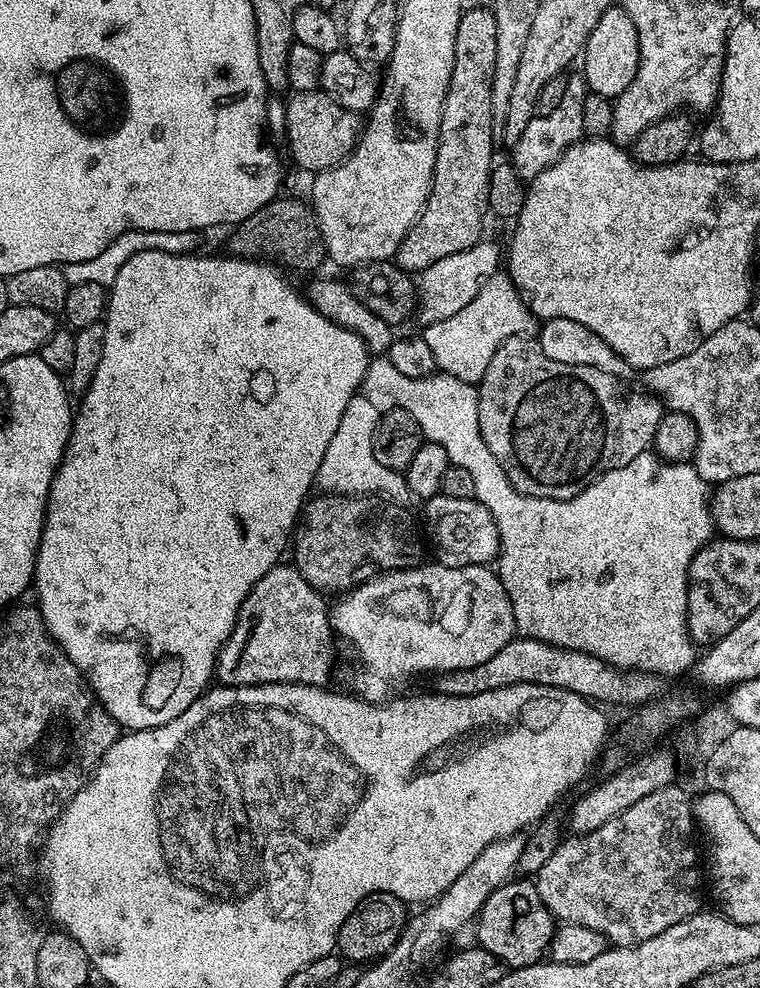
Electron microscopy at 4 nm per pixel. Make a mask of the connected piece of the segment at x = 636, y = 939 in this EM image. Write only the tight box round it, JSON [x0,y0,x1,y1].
[534,786,702,948]

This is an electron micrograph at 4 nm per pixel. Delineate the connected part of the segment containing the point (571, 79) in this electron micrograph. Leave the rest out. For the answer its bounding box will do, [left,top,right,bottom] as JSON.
[511,74,589,182]

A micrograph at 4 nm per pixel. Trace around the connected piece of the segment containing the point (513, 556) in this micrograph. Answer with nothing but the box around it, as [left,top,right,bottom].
[315,272,714,678]

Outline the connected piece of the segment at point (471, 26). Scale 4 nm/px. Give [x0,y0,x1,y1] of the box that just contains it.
[394,7,498,274]

